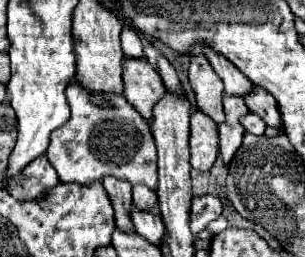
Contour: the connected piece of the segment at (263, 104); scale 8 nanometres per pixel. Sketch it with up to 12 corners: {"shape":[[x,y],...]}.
{"shape":[[261,87],[247,95],[251,113],[281,131],[277,101]]}

